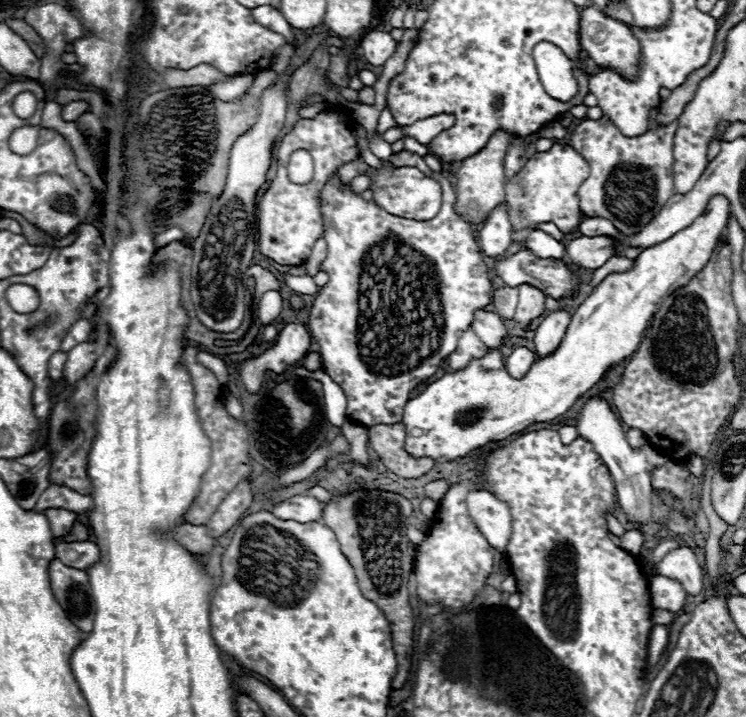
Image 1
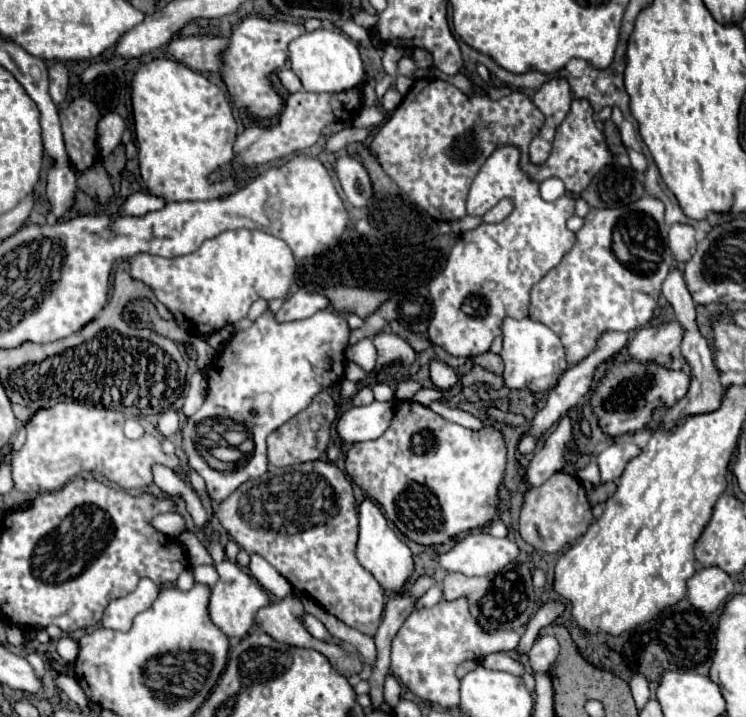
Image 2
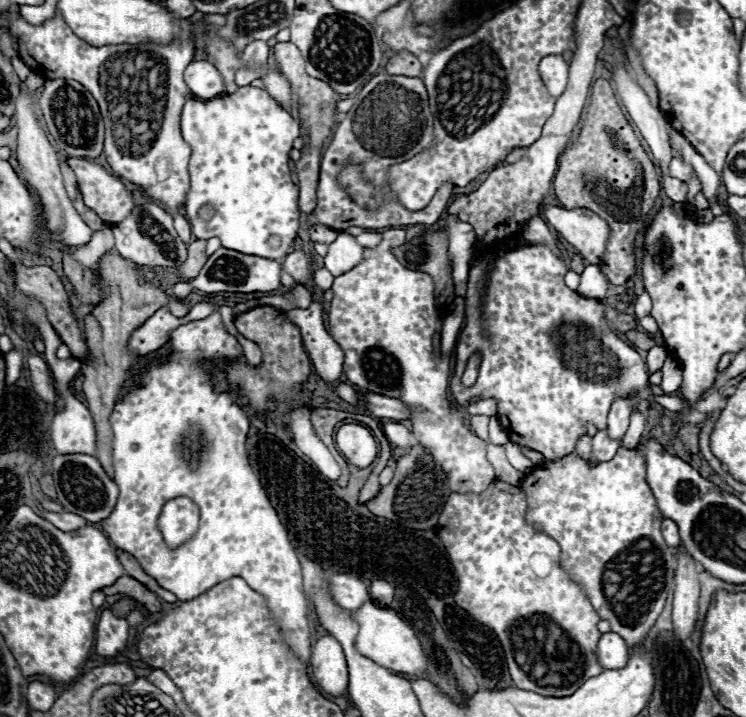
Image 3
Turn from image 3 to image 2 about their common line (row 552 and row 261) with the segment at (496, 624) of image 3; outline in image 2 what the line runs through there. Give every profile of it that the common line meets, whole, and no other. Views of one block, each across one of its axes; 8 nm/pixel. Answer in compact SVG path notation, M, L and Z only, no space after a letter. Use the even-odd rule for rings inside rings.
M502 146L498 148L492 158L482 166L480 174L474 178L469 190L466 208L470 215L482 217L493 208L501 199L512 198L514 210L512 214L498 222L498 224L480 224L478 228L464 232L456 246L450 252L448 264L430 284L430 296L434 302L434 318L428 326L428 338L432 344L444 348L452 356L478 356L490 350L492 340L500 334L504 318L526 318L528 316L528 304L530 304L530 290L534 284L538 284L548 270L560 264L560 260L570 252L570 248L576 244L576 234L566 228L568 218L574 214L574 198L562 196L556 202L546 202L540 198L538 184L532 182L518 164L520 152L514 146Z

